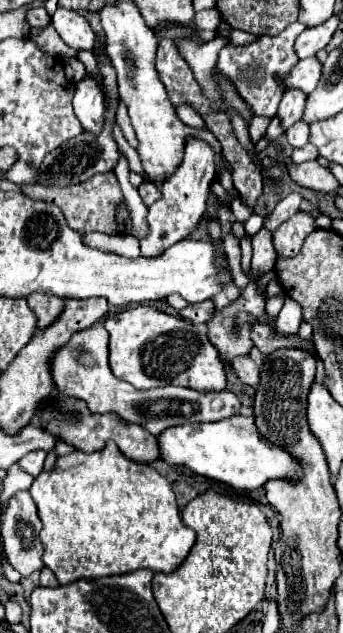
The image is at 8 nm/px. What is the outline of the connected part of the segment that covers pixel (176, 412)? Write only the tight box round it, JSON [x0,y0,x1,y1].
[52,320,242,436]

